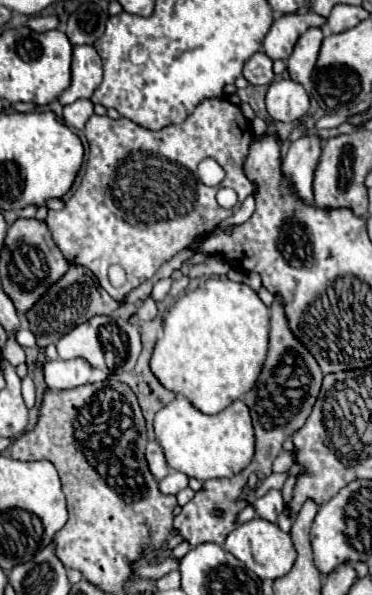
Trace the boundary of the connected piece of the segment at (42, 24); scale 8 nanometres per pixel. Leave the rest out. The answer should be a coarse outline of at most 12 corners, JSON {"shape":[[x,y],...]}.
{"shape":[[31,17],[27,27],[43,33],[57,29],[57,17]]}

